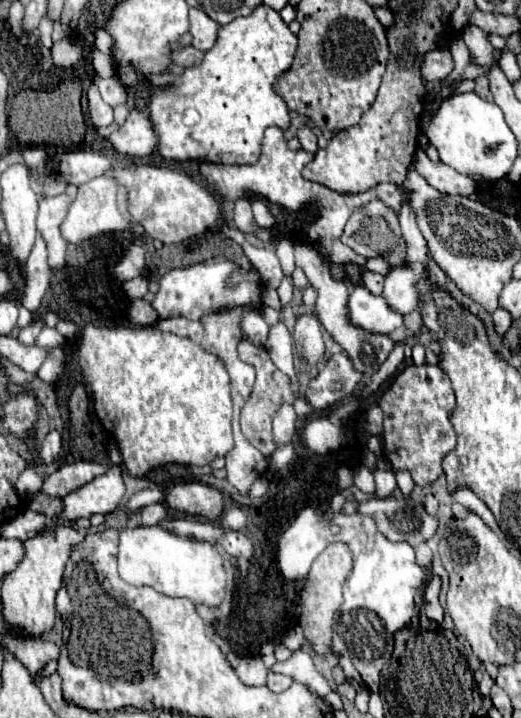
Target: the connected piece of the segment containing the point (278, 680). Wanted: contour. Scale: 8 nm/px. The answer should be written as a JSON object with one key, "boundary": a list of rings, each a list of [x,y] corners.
{"boundary":[[[269,672],[269,676],[267,676],[267,686],[269,686],[273,692],[283,692],[283,690],[287,690],[291,684],[293,684],[293,680],[291,680],[289,676],[275,674],[275,672]]]}

